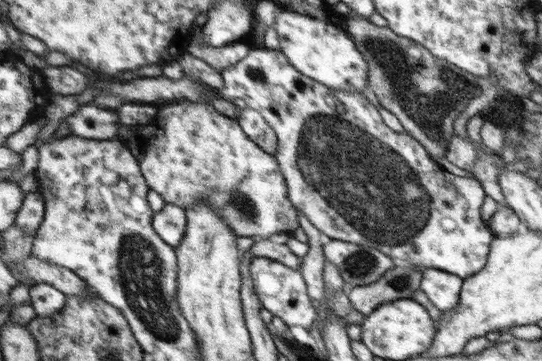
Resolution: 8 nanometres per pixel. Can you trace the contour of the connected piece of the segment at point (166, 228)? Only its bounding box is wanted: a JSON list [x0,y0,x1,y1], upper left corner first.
[155,202,188,248]

